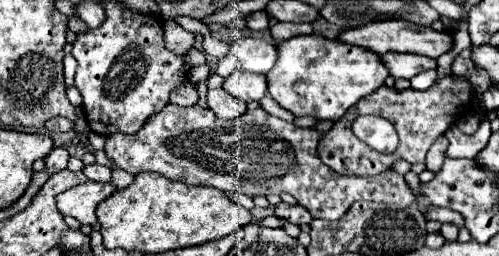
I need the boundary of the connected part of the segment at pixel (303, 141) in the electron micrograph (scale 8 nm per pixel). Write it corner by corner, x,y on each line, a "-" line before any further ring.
168,104
158,116
152,116
150,120
146,120
146,124
140,128
138,134
106,136
104,150
106,150
106,156
116,164
116,168
122,168
134,176
142,172
158,172
170,180
186,182
192,186
198,186
198,184
214,186
226,194
242,192
252,198
288,192
312,214
312,218
322,218
322,220
342,218
346,210
352,206
352,202
356,200
372,200
372,202
386,202
386,204
400,204
400,206
410,206
414,202
414,192
402,174
386,170
376,176
346,176
322,164
317,154
317,146
322,136
324,132
314,128
296,128
290,122
284,122
268,114
264,108
246,110
236,120
222,120
212,116
210,108
202,108
198,104
188,108

